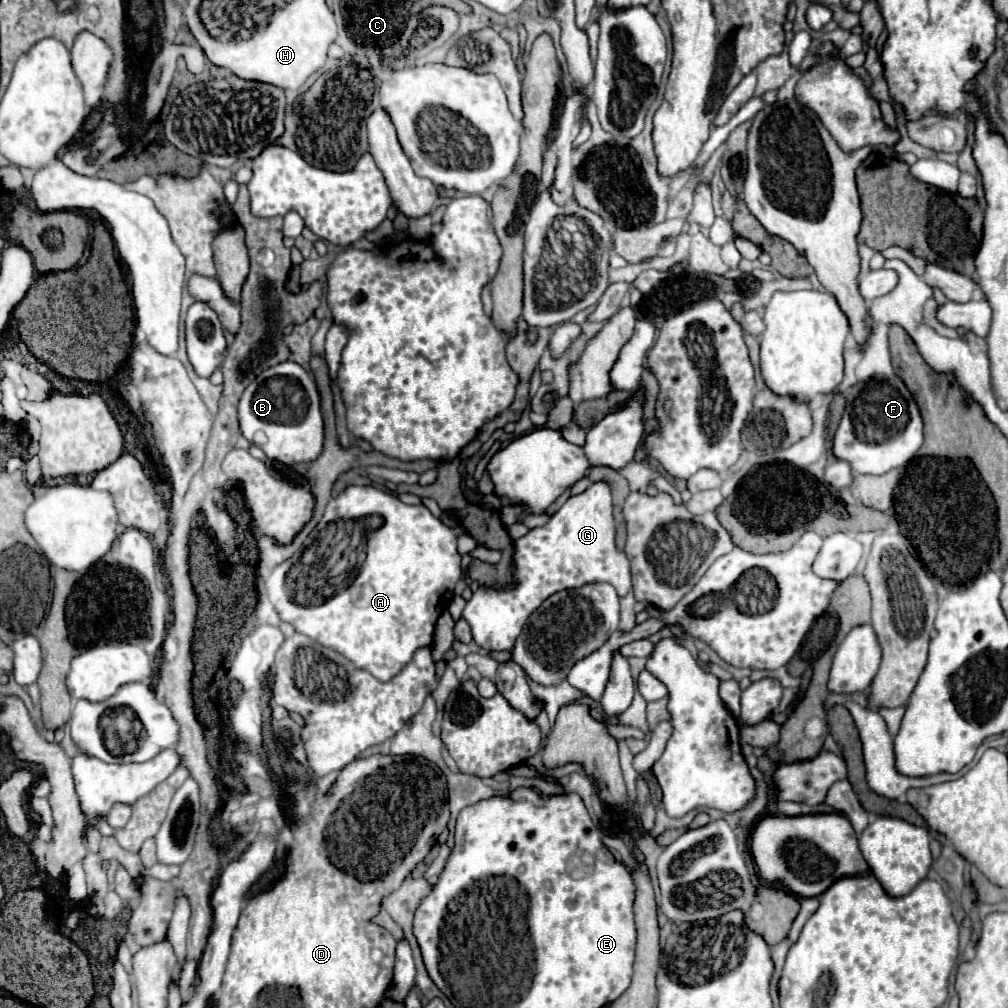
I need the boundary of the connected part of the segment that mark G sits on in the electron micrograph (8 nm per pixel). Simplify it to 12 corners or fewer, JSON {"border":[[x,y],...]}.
{"border":[[608,482],[570,496],[516,540],[512,590],[478,588],[462,618],[484,650],[512,652],[552,594],[608,582],[614,544]]}

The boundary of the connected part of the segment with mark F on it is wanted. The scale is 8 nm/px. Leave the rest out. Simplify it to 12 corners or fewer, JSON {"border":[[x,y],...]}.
{"border":[[898,376],[858,382],[834,434],[856,474],[886,474],[922,446]]}

